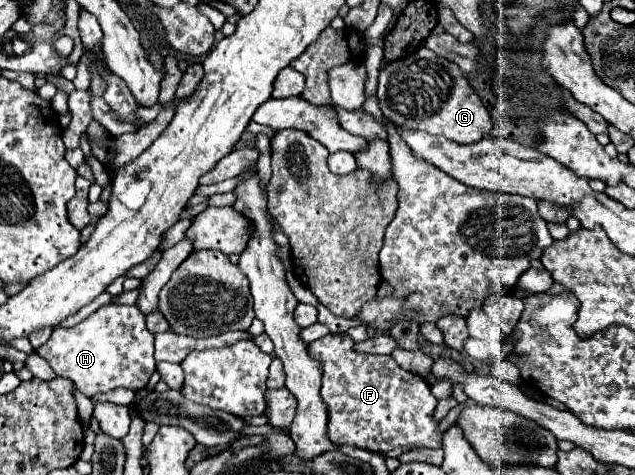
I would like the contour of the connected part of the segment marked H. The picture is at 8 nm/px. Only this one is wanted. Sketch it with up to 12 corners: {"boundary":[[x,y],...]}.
{"boundary":[[102,305],[36,349],[88,397],[156,371],[136,305]]}

